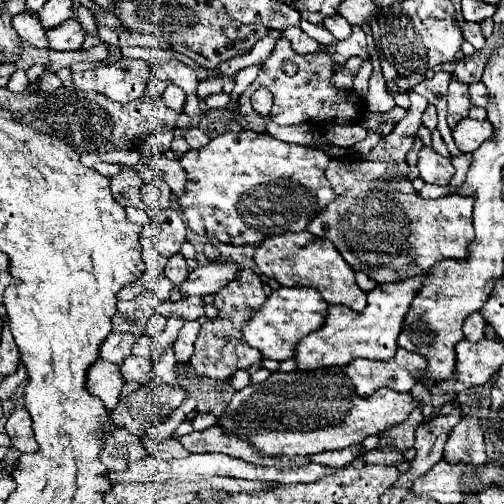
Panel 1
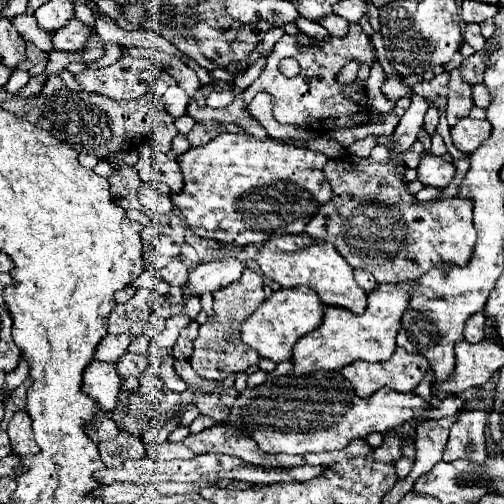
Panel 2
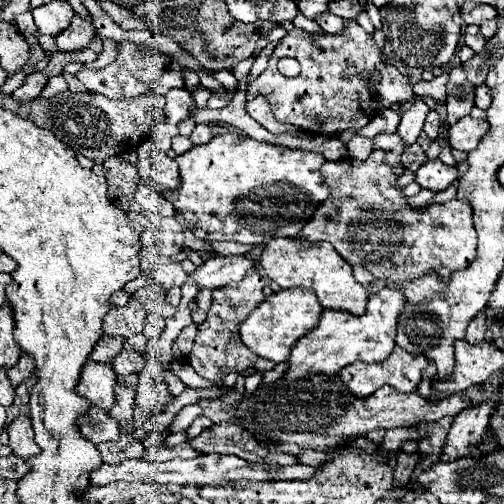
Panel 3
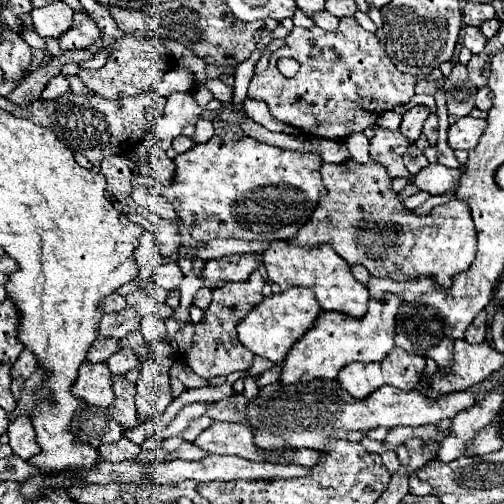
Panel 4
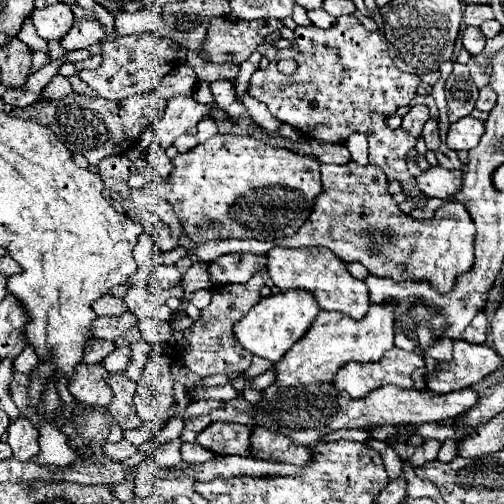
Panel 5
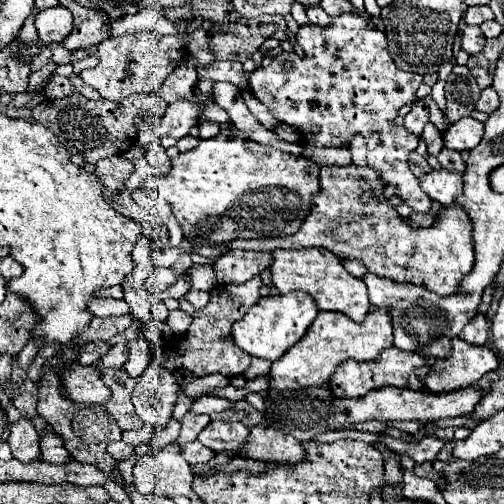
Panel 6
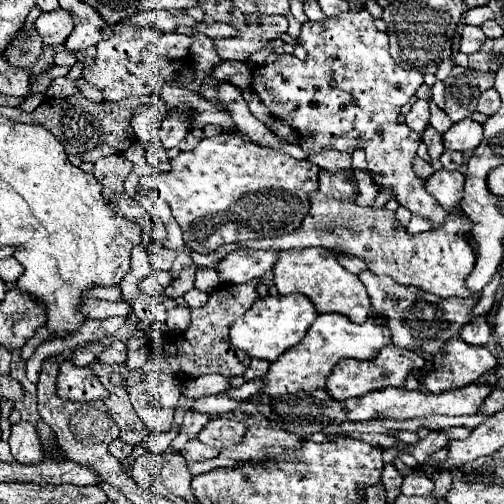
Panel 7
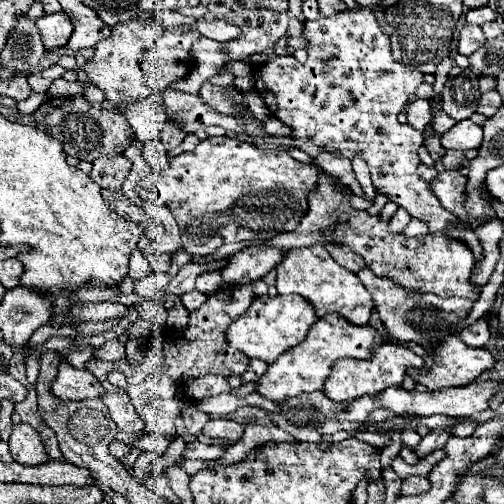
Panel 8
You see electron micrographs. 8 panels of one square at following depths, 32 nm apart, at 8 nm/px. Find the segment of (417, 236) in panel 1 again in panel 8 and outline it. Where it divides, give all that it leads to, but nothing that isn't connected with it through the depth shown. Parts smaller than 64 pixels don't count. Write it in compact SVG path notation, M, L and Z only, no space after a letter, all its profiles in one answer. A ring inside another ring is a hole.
M418 98L410 104L408 108L408 124L418 128L418 130L424 130L426 124L430 122L430 102L424 100L424 98ZM320 174L316 188L308 192L308 212L300 220L296 230L266 240L264 246L292 250L330 242L344 244L358 252L376 276L390 278L398 286L406 288L406 292L436 294L440 298L460 296L468 300L478 300L480 288L472 288L470 282L470 274L474 270L474 256L472 252L468 252L466 244L460 244L458 240L448 240L448 236L444 234L428 234L424 240L406 238L404 234L390 234L388 222L380 222L378 216L370 216L366 210L354 210L350 206L350 196L352 192L346 186L342 186L340 190L332 186L326 174Z

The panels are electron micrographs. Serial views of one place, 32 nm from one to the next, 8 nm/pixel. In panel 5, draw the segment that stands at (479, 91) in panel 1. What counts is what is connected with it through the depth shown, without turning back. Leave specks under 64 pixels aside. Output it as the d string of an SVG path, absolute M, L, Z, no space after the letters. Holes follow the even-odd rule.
M490 86L482 88L480 96L478 96L478 102L476 102L476 108L484 110L484 112L490 112L494 106L496 106L496 92Z

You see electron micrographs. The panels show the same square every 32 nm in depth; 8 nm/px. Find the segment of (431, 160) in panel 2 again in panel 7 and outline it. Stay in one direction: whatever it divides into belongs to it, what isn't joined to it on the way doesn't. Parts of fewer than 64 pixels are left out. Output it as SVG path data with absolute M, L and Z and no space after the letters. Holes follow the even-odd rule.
M440 170L426 180L428 192L436 196L440 206L448 212L462 212L460 200L464 196L464 174Z

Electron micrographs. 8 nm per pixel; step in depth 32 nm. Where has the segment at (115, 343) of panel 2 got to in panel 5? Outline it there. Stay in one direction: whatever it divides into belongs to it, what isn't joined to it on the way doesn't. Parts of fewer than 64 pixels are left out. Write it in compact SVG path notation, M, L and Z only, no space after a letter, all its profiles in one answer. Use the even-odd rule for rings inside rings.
M92 340L90 344L86 344L82 364L98 364L100 360L104 360L104 356L108 356L108 352L112 352L112 348L114 342L110 340Z

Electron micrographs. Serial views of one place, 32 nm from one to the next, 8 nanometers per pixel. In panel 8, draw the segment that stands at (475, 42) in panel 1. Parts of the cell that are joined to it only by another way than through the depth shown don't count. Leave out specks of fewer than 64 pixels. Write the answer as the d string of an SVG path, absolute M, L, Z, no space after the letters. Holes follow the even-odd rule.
M464 24L462 32L460 32L460 40L458 40L458 52L464 56L470 56L472 52L476 52L482 44L486 42L484 32L480 26L474 24Z

